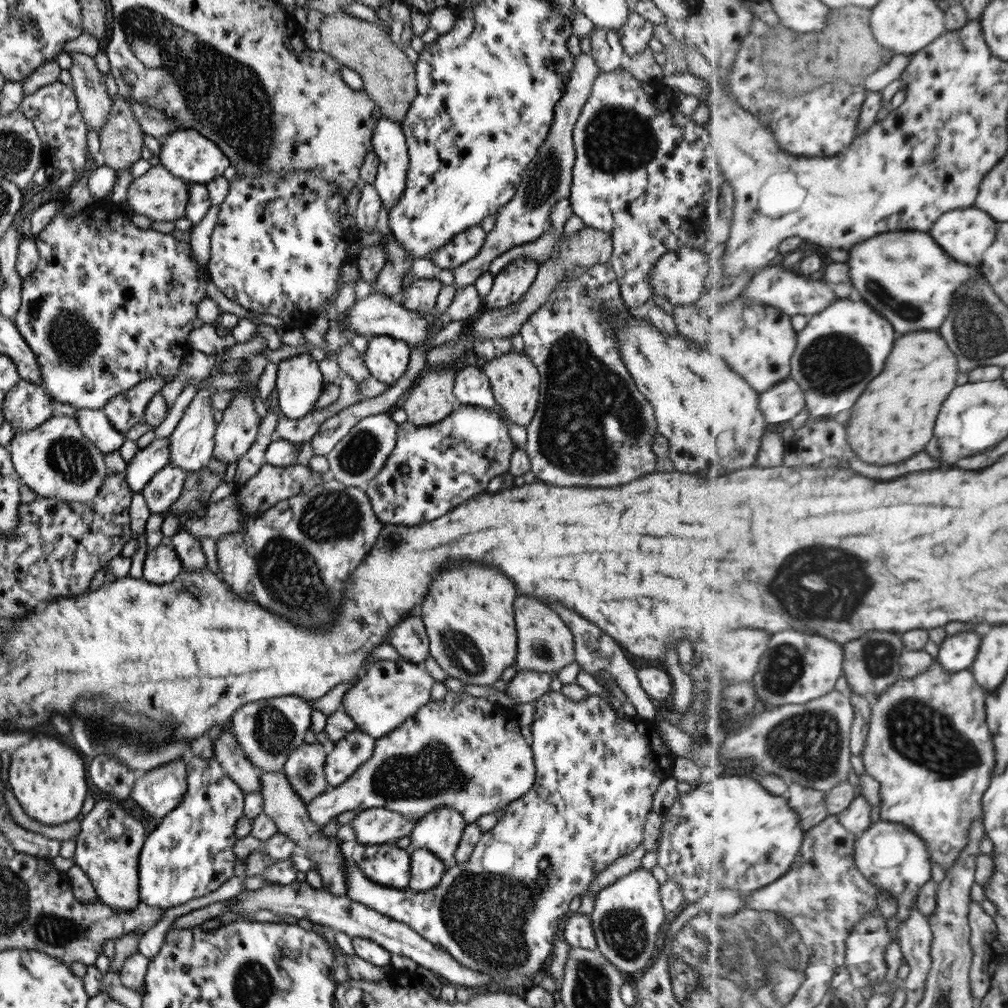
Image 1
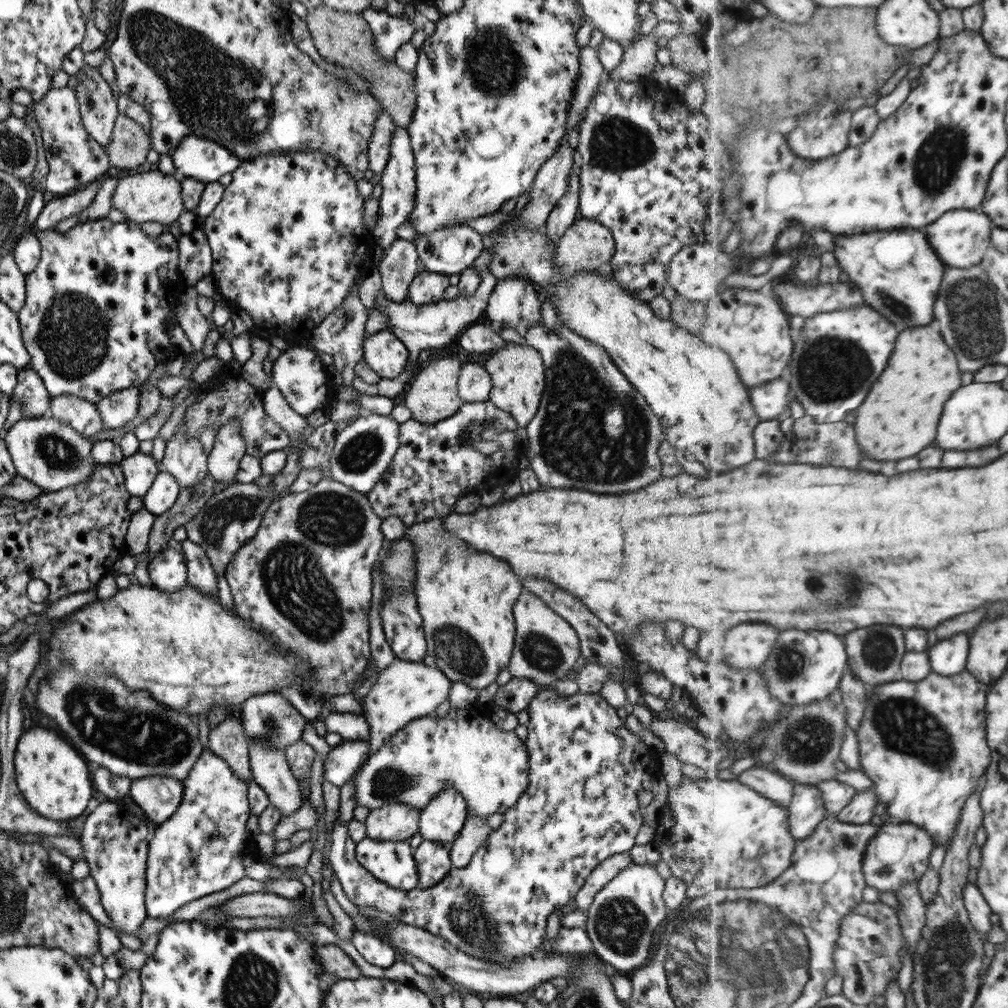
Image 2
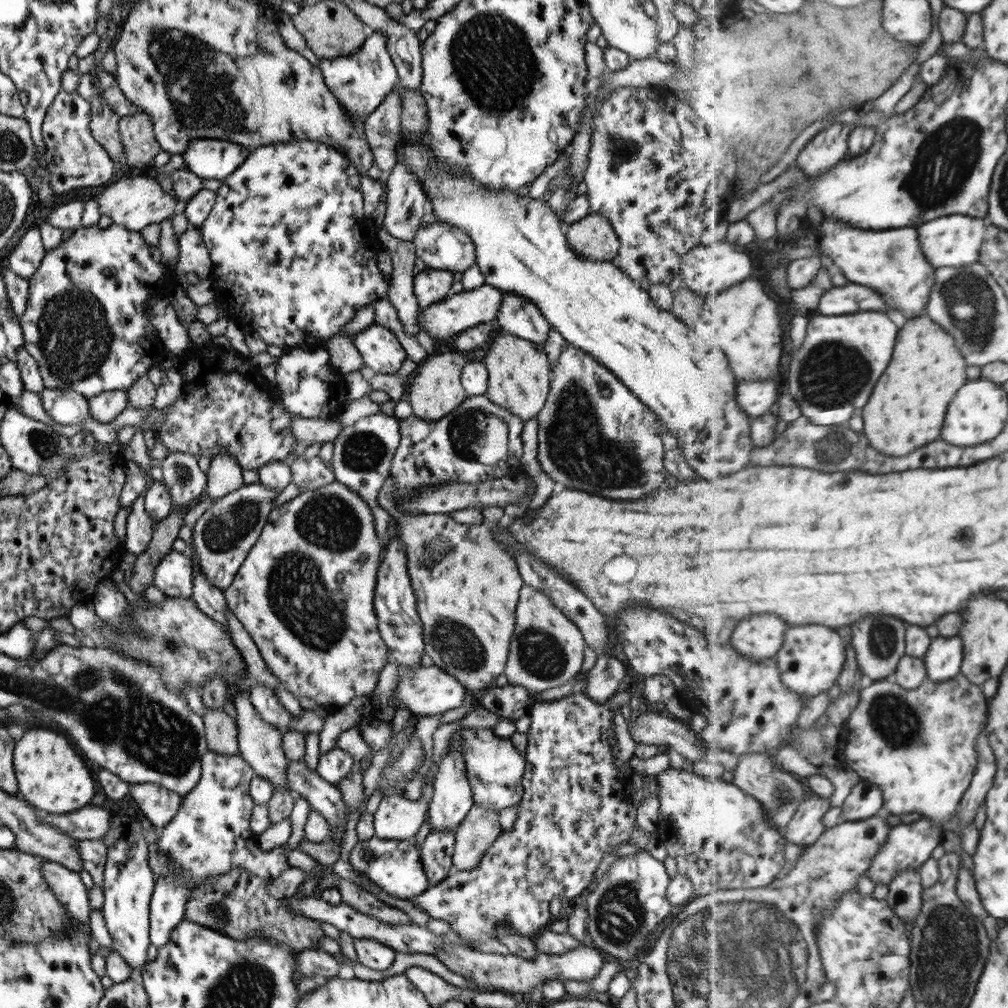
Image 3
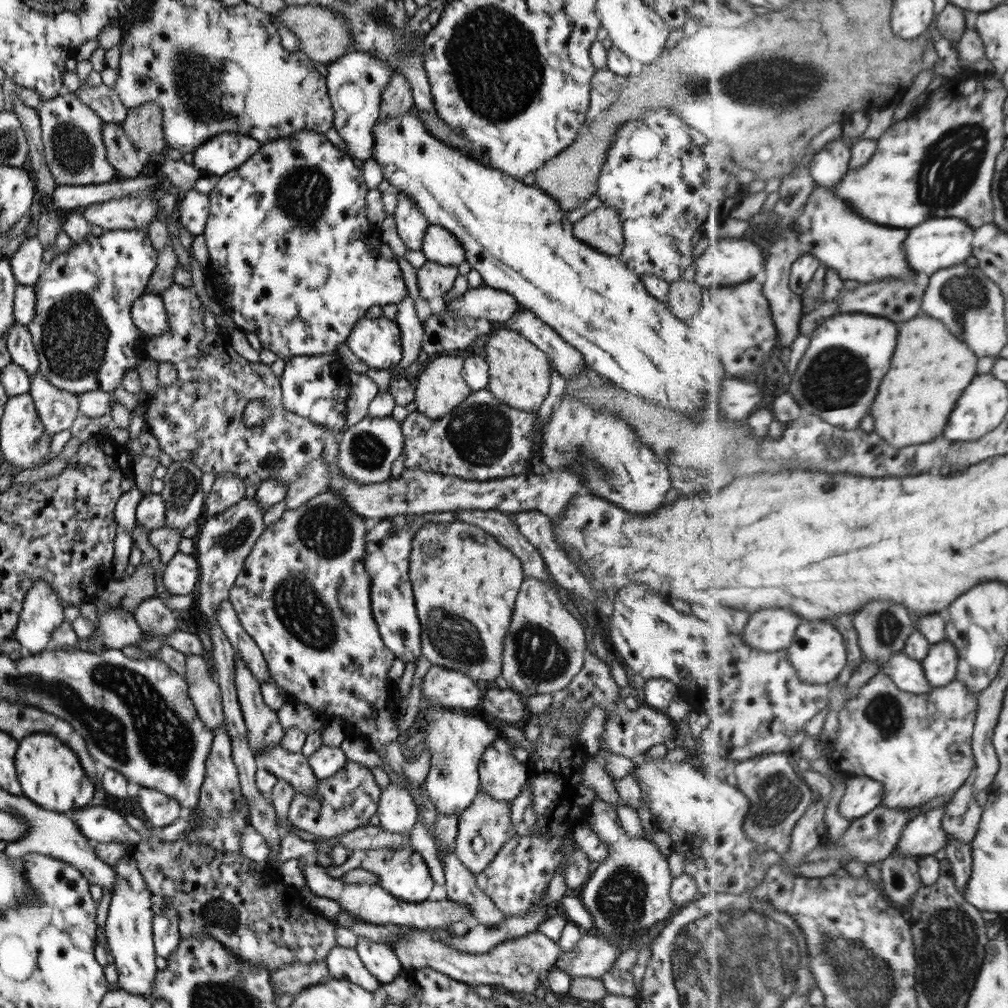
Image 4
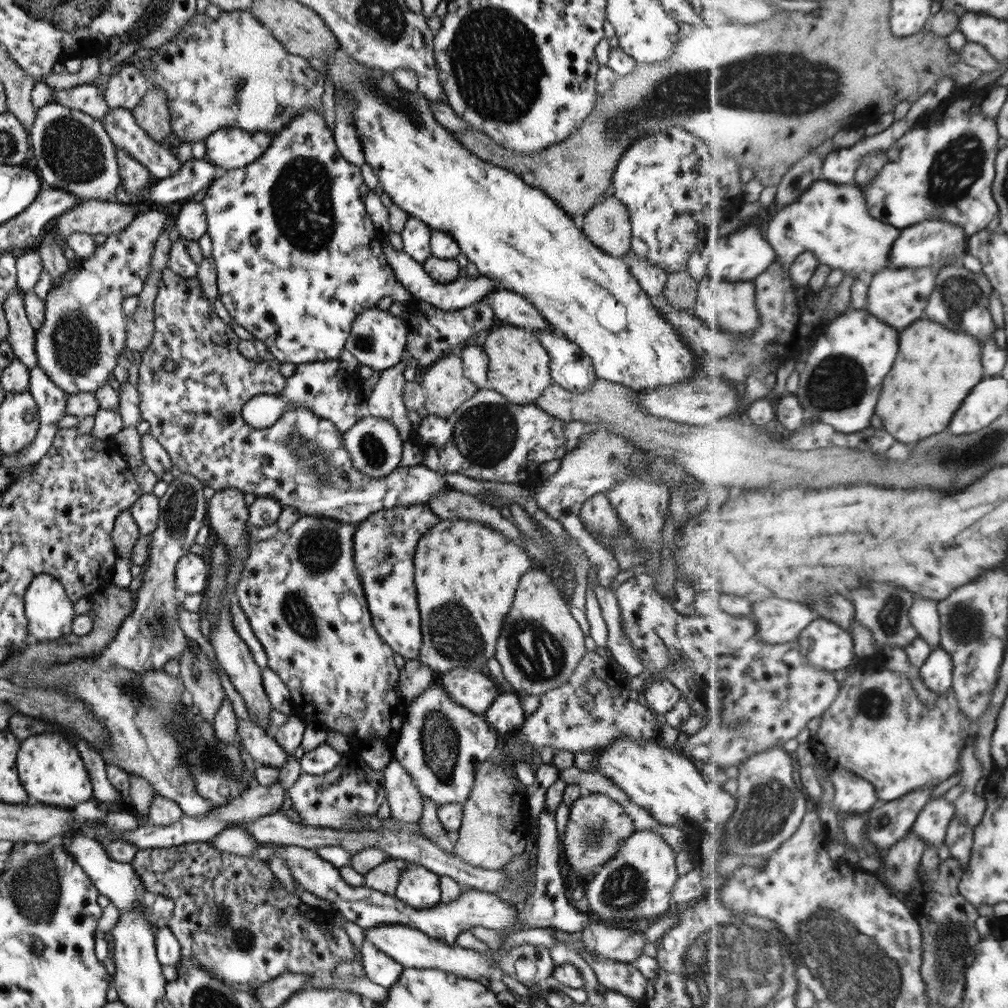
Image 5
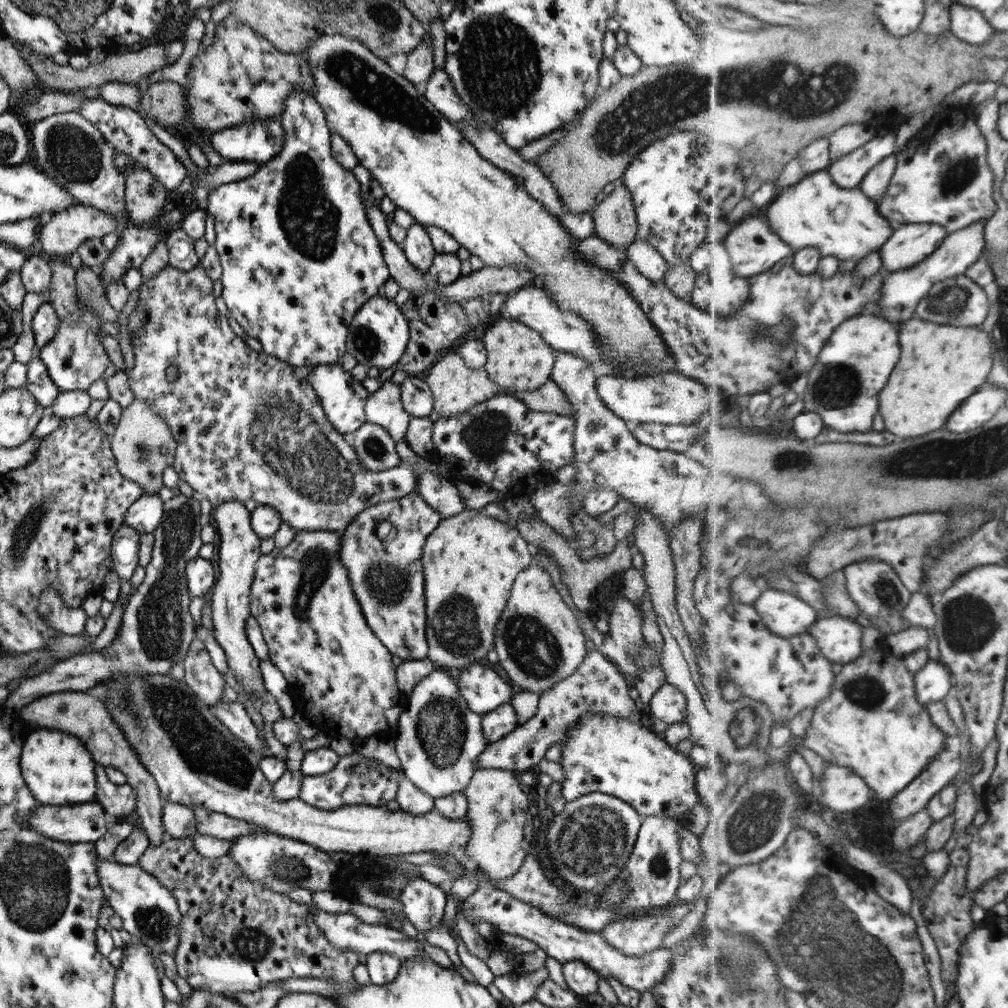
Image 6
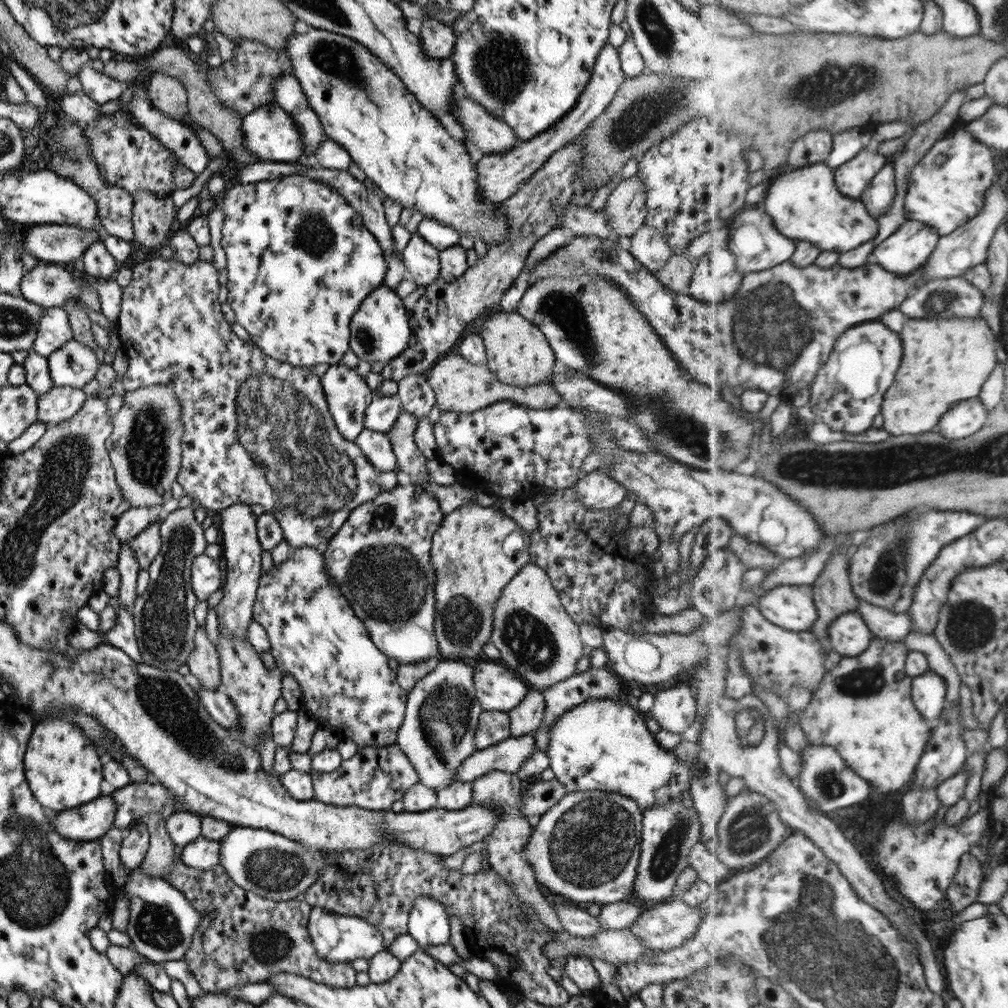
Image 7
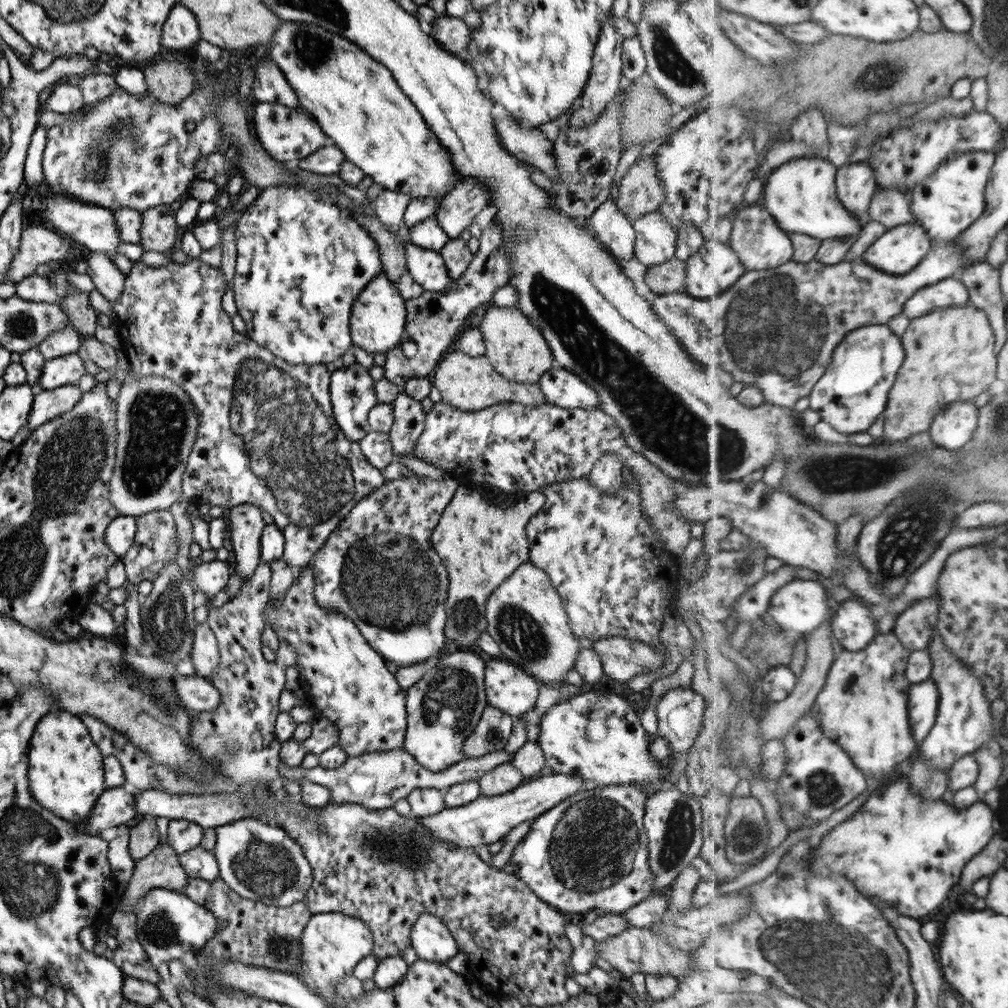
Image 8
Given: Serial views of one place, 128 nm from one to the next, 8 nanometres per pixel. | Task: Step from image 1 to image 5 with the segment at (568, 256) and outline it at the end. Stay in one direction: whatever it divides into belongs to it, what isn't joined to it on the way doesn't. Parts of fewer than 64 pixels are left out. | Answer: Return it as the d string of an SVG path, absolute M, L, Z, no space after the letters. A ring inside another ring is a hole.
M614 195L598 202L579 221L581 232L600 250L624 257L631 249L632 224L628 209Z

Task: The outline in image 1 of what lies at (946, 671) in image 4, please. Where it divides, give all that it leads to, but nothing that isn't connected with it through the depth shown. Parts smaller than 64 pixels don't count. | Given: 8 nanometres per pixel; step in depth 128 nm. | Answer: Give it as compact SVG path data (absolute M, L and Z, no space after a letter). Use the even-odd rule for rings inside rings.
M962 632L948 636L941 645L937 660L950 672L960 672L971 669L981 654L984 641L983 634L978 632Z

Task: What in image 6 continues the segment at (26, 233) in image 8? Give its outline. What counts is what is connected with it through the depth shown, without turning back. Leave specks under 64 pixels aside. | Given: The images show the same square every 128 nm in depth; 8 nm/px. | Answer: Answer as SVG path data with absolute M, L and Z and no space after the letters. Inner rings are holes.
M80 203L65 208L62 212L54 213L51 218L43 223L40 232L37 235L38 253L45 257L63 258L66 254L72 254L78 250L78 246L82 242L92 238L102 239L108 234L119 232L120 228L114 217L103 212L103 210L95 209Z

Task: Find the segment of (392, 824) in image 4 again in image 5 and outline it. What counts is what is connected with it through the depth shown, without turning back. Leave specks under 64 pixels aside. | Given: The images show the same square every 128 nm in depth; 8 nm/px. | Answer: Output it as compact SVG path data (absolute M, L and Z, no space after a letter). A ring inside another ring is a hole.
M396 760L383 770L386 800L390 816L401 824L418 823L422 816L423 798L408 771Z

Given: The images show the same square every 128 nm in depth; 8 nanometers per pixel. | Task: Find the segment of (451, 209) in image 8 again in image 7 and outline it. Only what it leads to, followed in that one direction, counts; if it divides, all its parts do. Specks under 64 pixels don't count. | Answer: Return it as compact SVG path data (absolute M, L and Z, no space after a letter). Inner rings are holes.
M606 42L600 54L596 57L590 82L586 85L584 93L580 95L576 107L548 131L533 137L524 143L499 153L487 153L476 164L478 172L479 195L489 203L500 203L511 198L520 189L521 185L530 179L555 151L560 150L580 138L589 128L590 124L600 117L610 106L616 92L625 81L625 74L621 69L618 48Z

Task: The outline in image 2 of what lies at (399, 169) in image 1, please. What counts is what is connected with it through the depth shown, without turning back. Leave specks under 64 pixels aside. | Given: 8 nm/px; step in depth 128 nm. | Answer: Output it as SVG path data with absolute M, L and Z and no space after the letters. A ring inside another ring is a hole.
M397 127L392 132L392 140L390 140L388 164L386 164L384 172L380 174L382 194L379 199L379 219L373 229L378 244L385 250L394 240L398 239L397 228L409 220L415 205L416 179L416 166L410 136L404 128Z

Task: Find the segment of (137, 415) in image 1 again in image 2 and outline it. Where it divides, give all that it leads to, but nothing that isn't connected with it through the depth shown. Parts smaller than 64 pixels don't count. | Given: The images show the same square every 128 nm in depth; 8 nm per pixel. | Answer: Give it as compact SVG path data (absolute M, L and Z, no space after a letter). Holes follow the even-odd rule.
M181 354L174 360L156 366L142 385L113 392L96 402L105 428L126 426L138 413L141 390L148 385L158 385L158 381L164 377L181 376L184 366L185 357L184 354Z

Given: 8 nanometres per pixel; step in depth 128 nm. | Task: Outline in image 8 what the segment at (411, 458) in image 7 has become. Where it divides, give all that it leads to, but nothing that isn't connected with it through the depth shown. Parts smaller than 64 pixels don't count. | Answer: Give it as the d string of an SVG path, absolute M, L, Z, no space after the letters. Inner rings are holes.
M402 390L392 402L393 425L389 430L389 439L396 454L415 457L415 446L423 433L425 416L422 405Z

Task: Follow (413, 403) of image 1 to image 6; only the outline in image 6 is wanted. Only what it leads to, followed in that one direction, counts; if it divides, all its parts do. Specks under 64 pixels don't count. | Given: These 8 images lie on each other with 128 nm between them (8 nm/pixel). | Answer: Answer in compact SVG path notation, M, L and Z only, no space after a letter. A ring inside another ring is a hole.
M448 352L434 363L422 376L433 394L433 411L441 417L460 414L471 406L488 400L498 393L506 393L495 382L490 381L484 368L472 369L466 366L463 358L457 353Z

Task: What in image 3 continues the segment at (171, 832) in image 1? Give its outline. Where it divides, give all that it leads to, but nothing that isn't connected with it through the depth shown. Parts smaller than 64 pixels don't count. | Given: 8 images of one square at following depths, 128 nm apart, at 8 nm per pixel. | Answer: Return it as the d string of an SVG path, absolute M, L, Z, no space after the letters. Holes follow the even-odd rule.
M208 750L202 755L200 780L188 794L183 796L180 808L174 818L171 818L169 823L163 826L162 835L157 838L159 850L170 856L170 859L174 859L173 866L177 870L181 870L169 877L162 875L155 877L154 890L149 902L149 939L157 949L166 944L170 938L170 933L185 918L185 904L191 897L191 890L195 886L210 880L217 874L226 874L237 866L268 880L277 877L291 867L286 856L284 856L285 849L283 848L288 847L287 844L278 846L270 852L261 852L257 837L251 830L250 819L254 802L249 793L249 784L254 775L255 770L239 754L226 756Z

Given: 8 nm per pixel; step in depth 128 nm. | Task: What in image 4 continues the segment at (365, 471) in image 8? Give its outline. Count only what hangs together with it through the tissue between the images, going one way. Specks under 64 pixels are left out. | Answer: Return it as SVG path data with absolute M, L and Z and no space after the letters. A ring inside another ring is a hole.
M173 282L160 295L167 312L169 328L164 334L153 336L147 342L146 351L149 361L147 367L154 368L161 362L173 362L177 371L176 382L168 386L161 386L160 382L157 382L158 389L154 393L146 395L142 401L146 408L146 425L157 438L161 450L171 456L174 461L190 461L203 473L214 472L215 476L231 471L237 474L246 486L247 484L258 486L266 478L273 478L288 488L294 484L296 479L299 479L297 478L299 472L303 471L310 461L324 459L329 464L333 477L344 480L342 489L333 491L329 484L327 490L339 494L355 514L363 516L370 523L399 514L442 513L472 509L494 509L505 514L539 510L549 516L552 522L557 522L574 495L590 492L585 486L585 480L581 474L576 474L573 470L549 470L538 475L530 472L525 476L514 475L480 482L413 468L412 470L404 469L398 479L390 478L376 484L358 484L355 480L344 476L337 464L340 435L325 425L286 410L281 401L280 378L272 373L270 365L265 366L260 361L249 362L236 353L230 345L228 333L220 331L211 337L206 332L204 323L202 323L205 310L194 287L186 287ZM258 399L265 400L271 413L259 425L247 427L243 423L246 405L248 402Z

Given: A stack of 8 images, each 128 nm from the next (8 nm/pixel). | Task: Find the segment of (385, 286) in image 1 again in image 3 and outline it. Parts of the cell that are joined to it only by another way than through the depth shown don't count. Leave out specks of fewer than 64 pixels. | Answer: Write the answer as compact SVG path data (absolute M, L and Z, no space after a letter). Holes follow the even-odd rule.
M382 226L380 238L384 242L390 262L391 281L386 298L392 303L392 306L397 308L405 331L409 335L417 337L422 328L417 324L417 312L421 308L413 291L413 278L416 273L414 260L417 257L414 244L390 236L384 230L384 226Z

